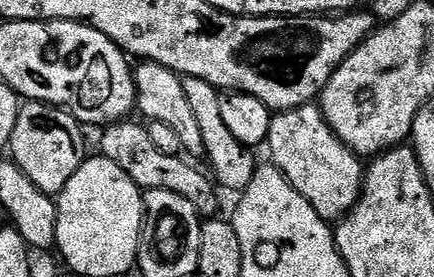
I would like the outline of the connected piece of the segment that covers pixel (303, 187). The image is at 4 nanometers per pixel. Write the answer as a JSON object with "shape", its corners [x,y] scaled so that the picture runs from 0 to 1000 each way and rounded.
{"shape":[[[728,368],[710,372],[696,386],[682,386],[668,401],[641,401],[624,437],[615,534],[627,599],[641,603],[661,639],[661,653],[707,722],[707,740],[735,769],[735,783],[760,812],[786,801],[804,776],[832,711],[832,664],[841,657],[843,592],[813,549],[753,451],[749,412],[740,404]]]}

